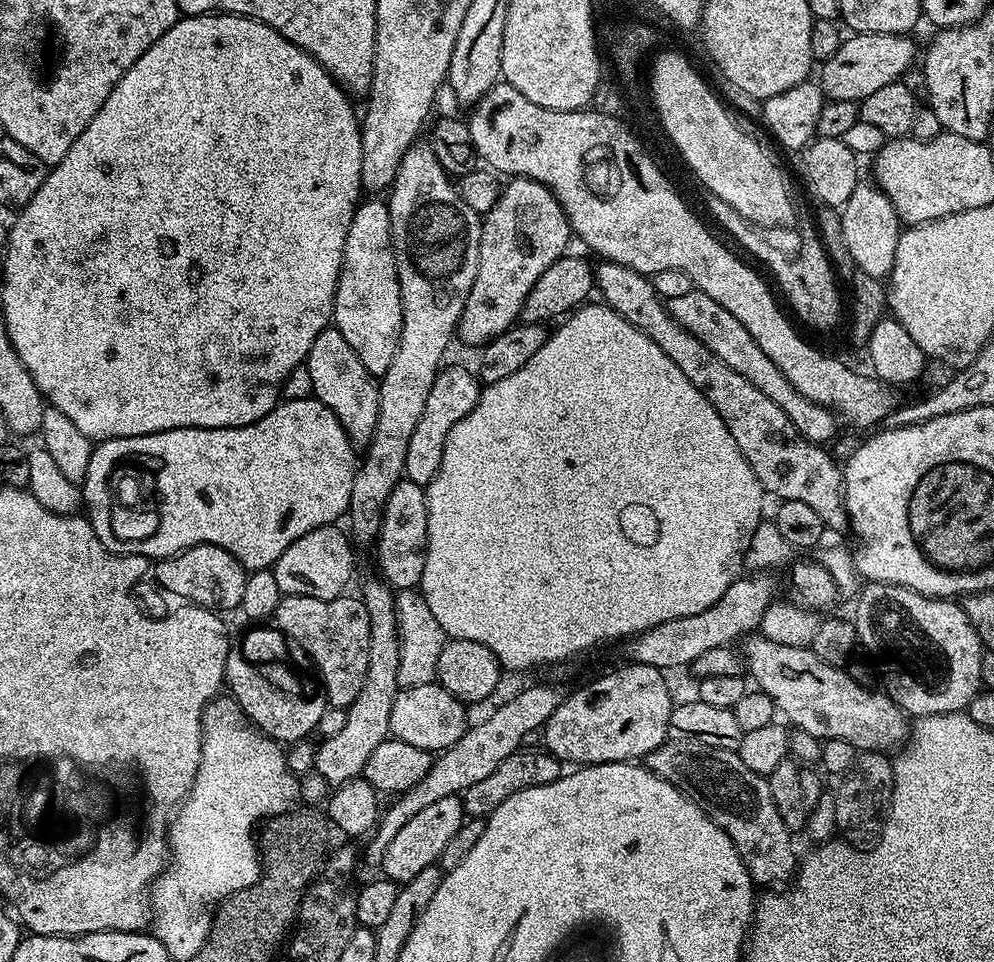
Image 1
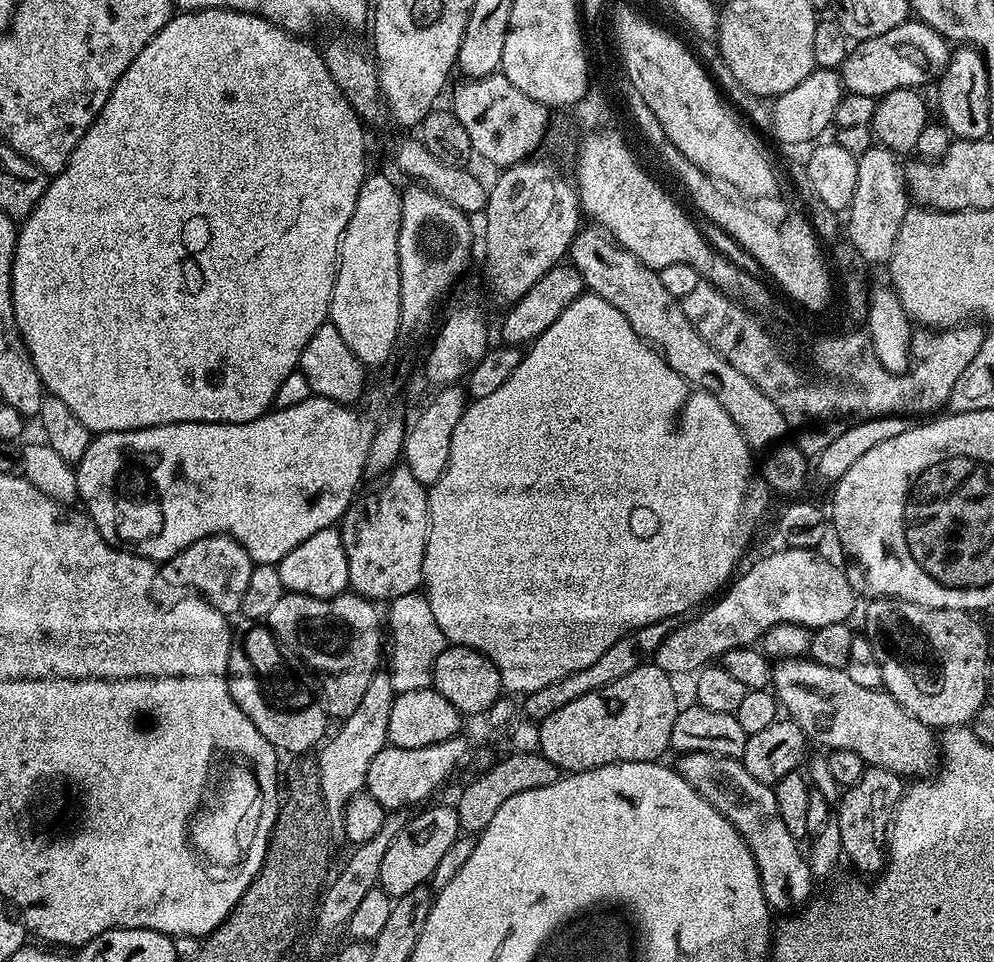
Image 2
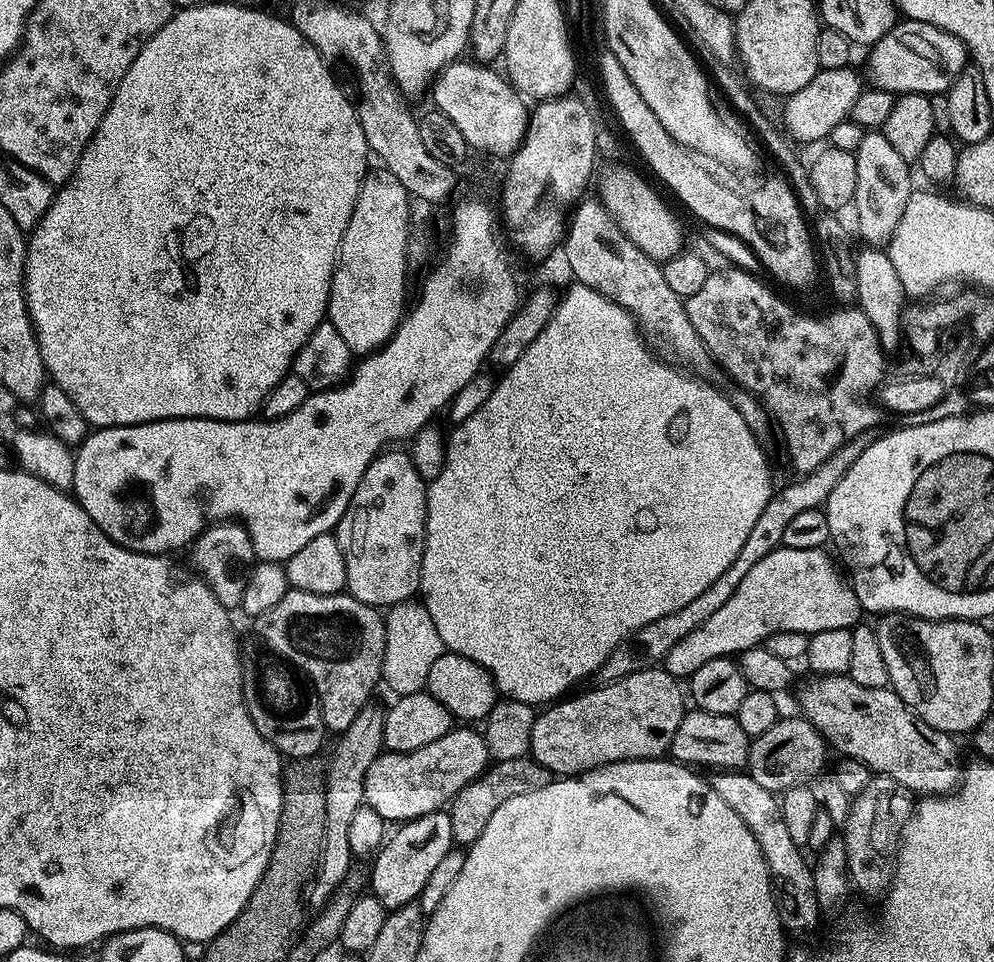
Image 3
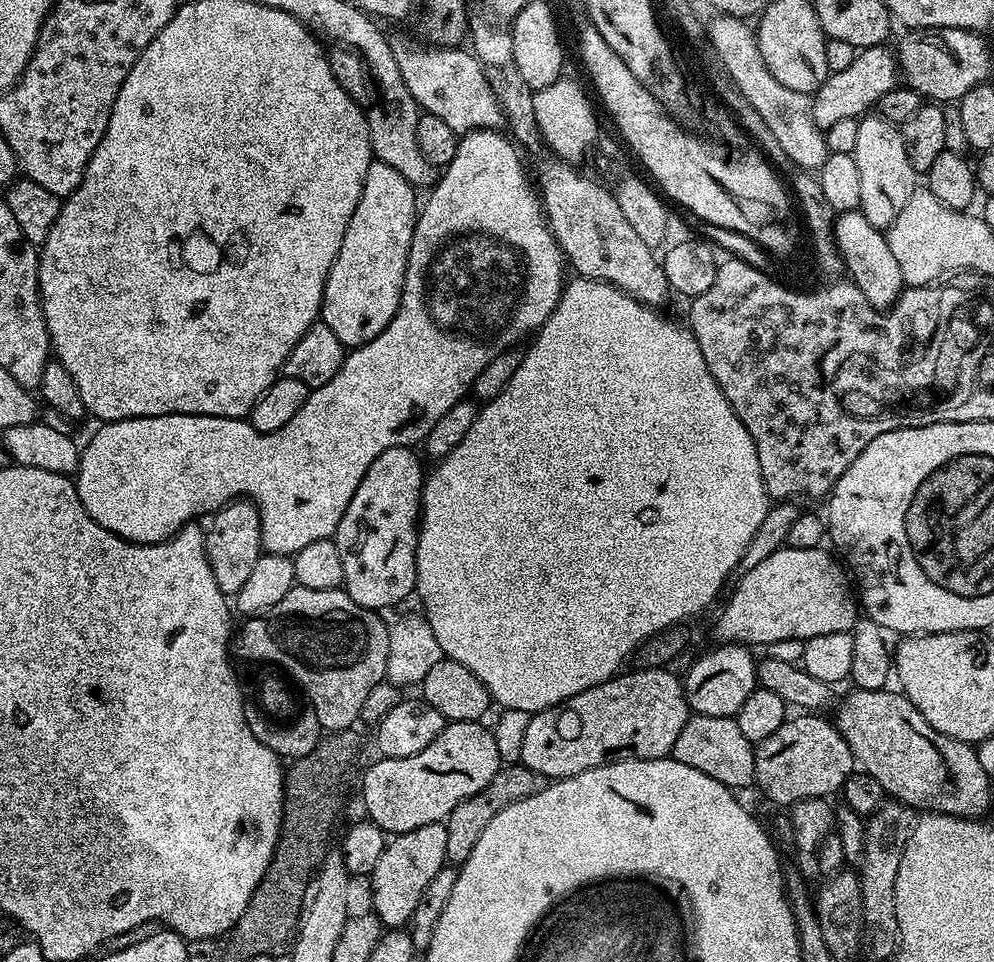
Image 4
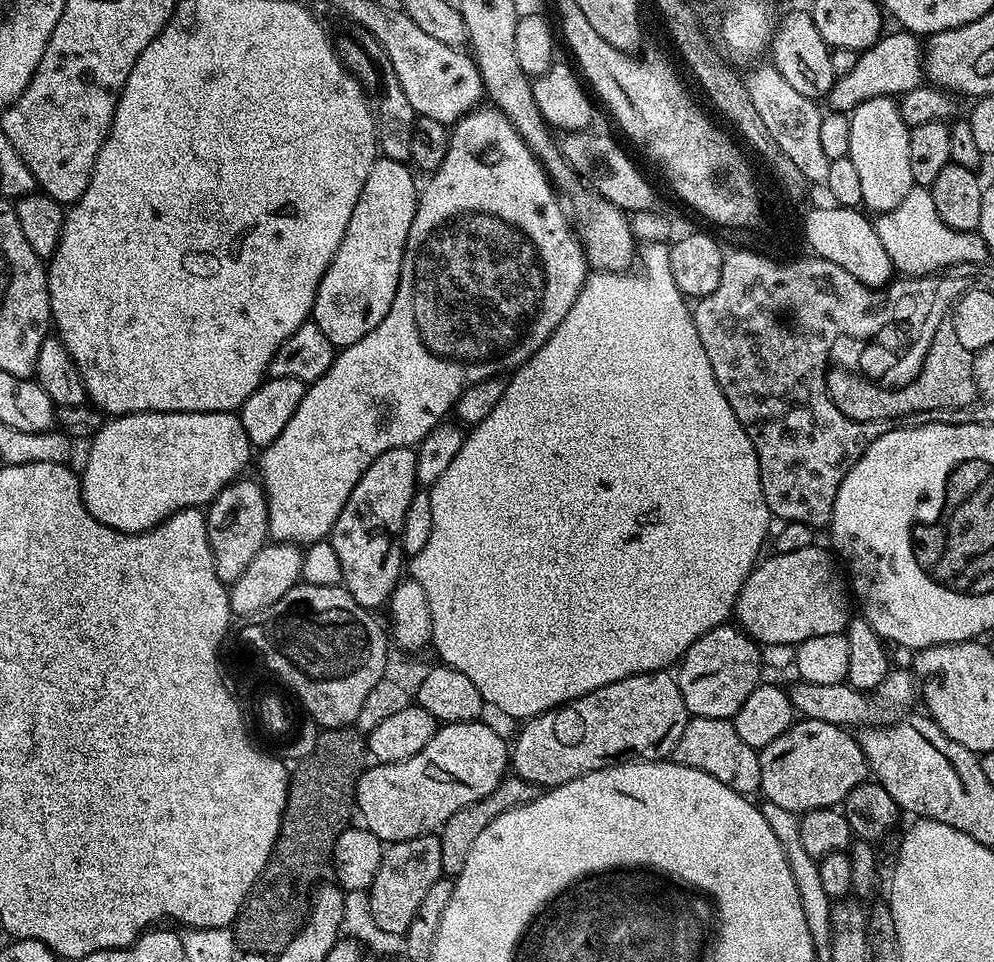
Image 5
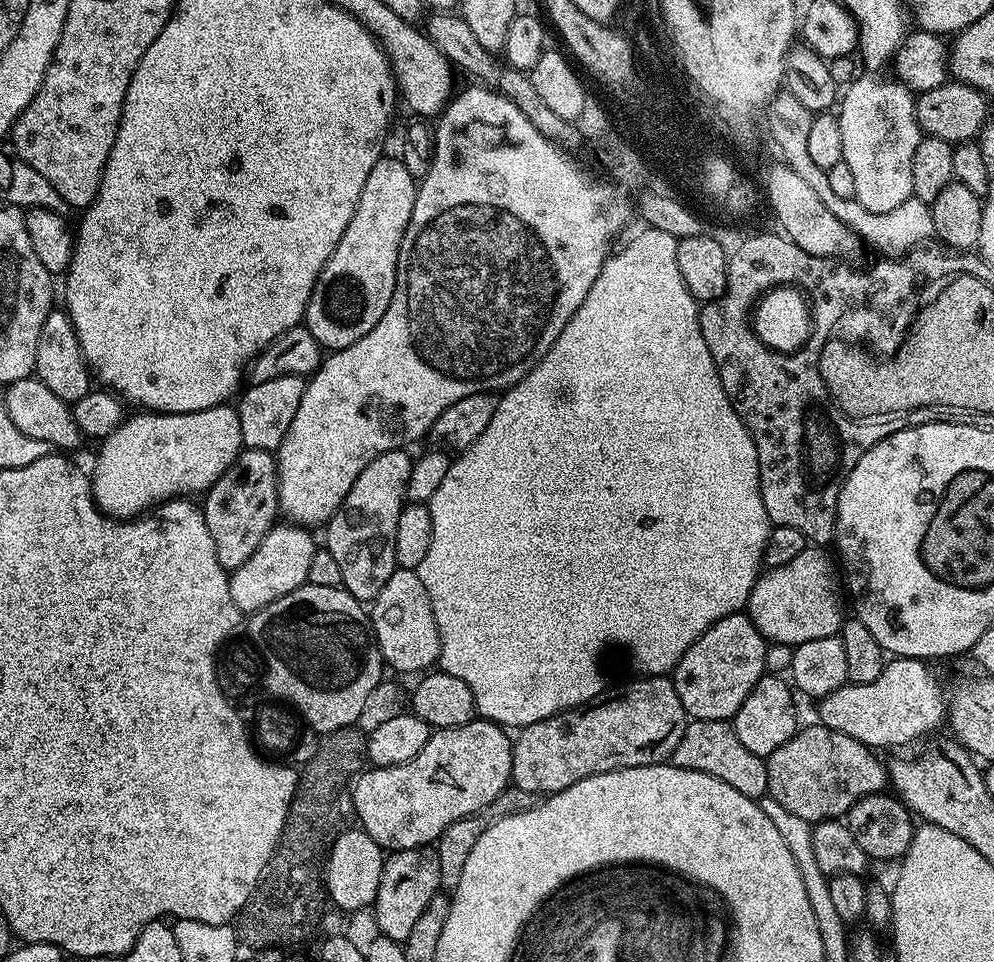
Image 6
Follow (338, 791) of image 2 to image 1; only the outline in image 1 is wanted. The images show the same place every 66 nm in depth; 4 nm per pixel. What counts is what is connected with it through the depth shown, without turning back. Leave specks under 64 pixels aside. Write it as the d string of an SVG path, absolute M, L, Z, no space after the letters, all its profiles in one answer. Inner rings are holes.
M383 579L368 580L364 584L362 599L366 614L370 614L370 666L366 666L366 682L358 698L343 713L344 725L316 752L316 772L331 786L349 784L363 773L370 754L383 740L389 739L390 710L394 698L400 693L398 680L400 632L396 617L396 592Z

